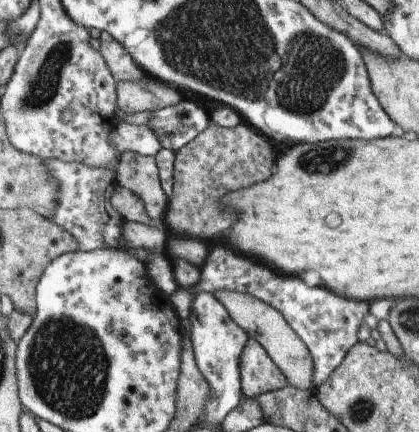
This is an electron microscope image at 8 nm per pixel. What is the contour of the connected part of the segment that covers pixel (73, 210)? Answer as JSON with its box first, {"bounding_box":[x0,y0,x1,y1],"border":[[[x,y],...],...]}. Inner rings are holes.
{"bounding_box":[42,159,147,261],"border":[[[48,159],[42,162],[51,179],[59,184],[57,205],[50,220],[65,228],[77,240],[78,250],[120,249],[134,255],[139,261],[147,260],[147,254],[142,249],[130,249],[121,242],[121,224],[124,220],[109,204],[109,196],[116,184],[114,171],[74,161],[67,163],[58,159]]]}

